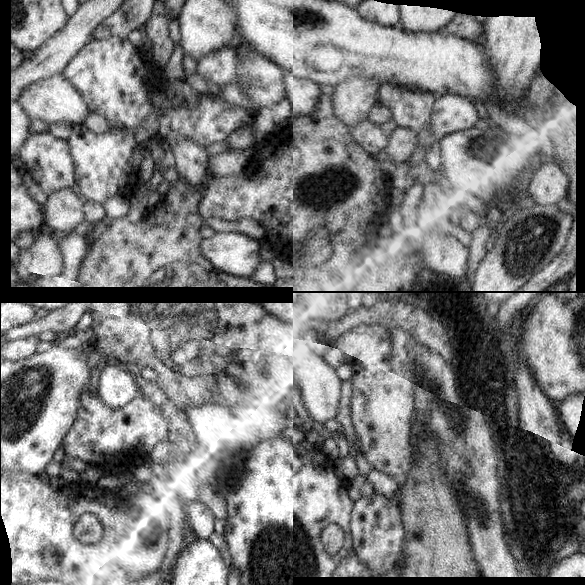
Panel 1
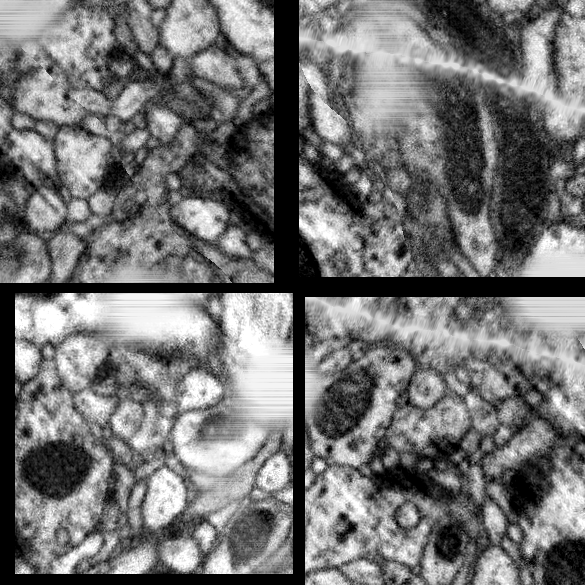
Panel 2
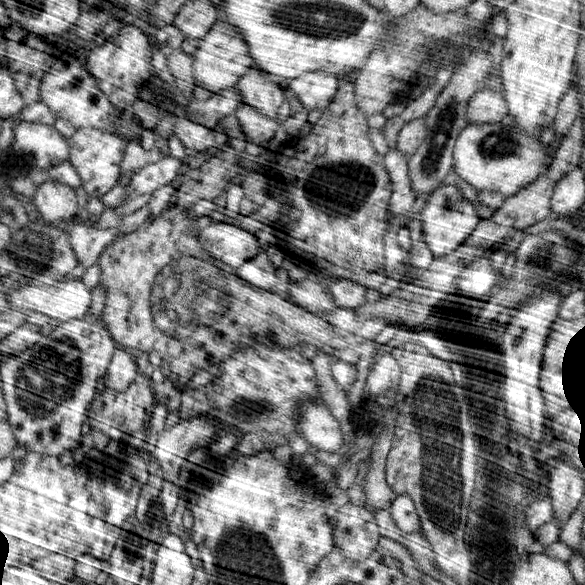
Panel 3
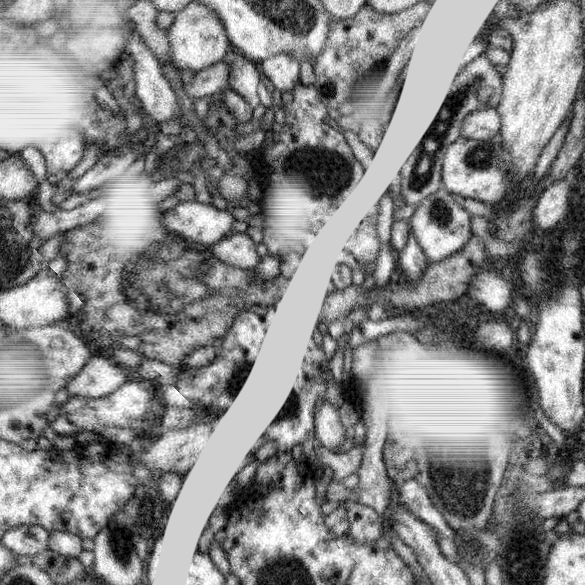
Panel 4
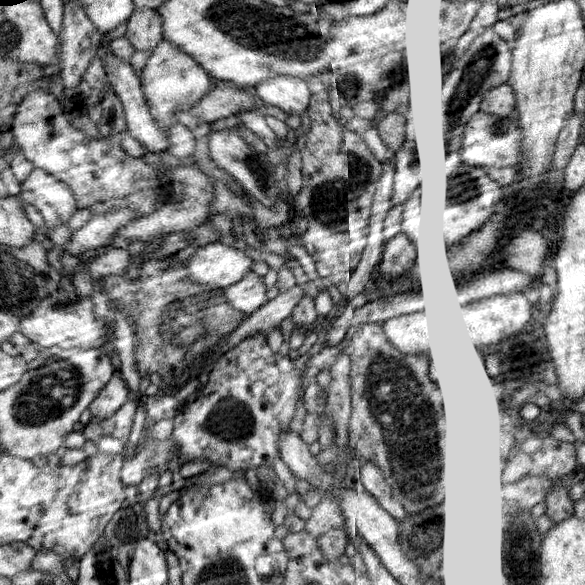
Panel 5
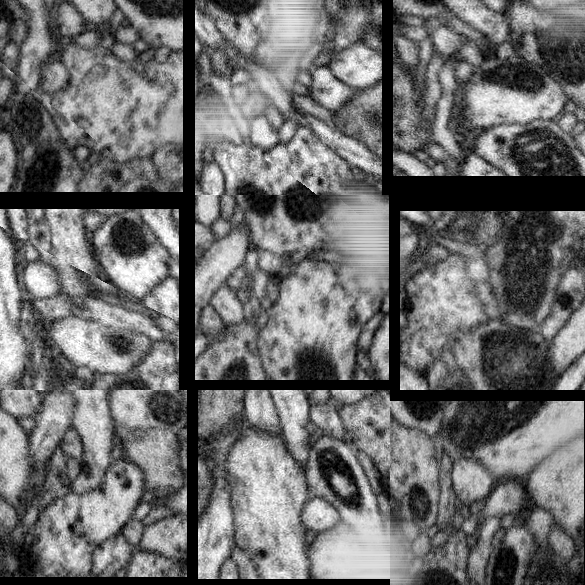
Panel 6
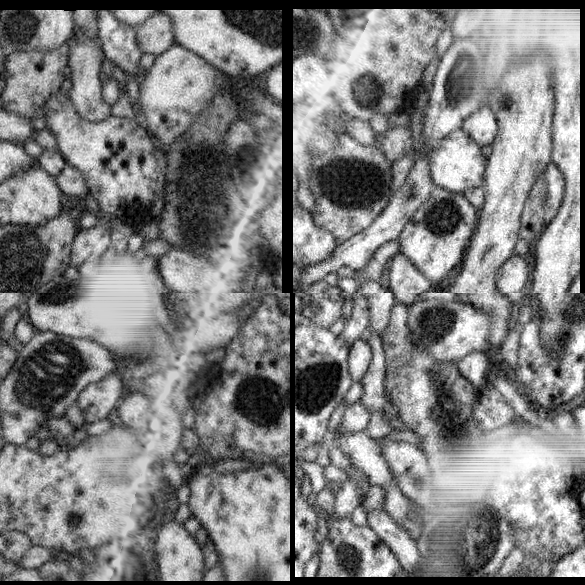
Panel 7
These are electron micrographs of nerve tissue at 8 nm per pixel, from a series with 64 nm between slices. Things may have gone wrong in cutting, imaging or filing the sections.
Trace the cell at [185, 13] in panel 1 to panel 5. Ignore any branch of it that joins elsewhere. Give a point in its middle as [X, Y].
[172, 77]

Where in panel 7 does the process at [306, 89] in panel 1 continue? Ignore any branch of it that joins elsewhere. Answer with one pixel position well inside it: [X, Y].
[299, 80]

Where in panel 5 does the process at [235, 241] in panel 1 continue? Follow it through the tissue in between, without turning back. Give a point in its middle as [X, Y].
[216, 264]

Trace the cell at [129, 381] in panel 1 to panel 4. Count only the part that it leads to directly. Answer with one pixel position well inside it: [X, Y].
[103, 375]

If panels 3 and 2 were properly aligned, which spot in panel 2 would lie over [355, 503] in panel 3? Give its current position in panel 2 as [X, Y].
[388, 215]

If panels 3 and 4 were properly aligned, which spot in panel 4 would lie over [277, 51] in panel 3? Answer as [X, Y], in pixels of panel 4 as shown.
[252, 32]

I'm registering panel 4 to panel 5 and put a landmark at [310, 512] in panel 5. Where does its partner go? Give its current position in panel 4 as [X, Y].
[345, 492]

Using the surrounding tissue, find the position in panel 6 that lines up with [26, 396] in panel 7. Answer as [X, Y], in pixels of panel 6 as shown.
[170, 2]

